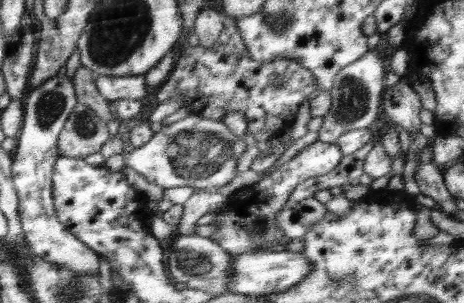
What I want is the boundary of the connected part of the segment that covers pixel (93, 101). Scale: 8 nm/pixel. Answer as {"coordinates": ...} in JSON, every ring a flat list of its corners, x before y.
{"coordinates":[[81,65,73,74,73,84,75,94,79,103,89,105,97,116,104,120,117,119,115,115,109,112,110,103,99,94,96,86,97,73,89,70,85,65]]}

